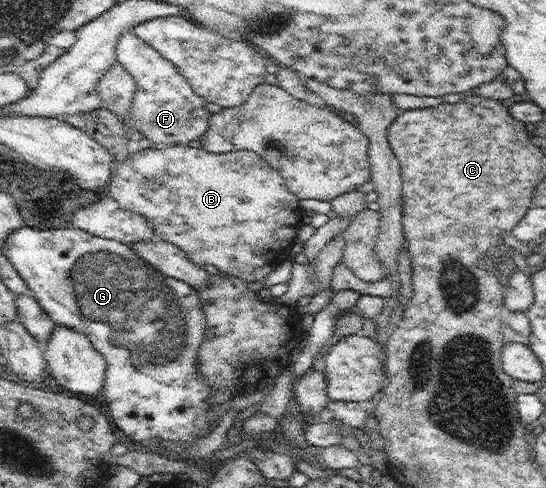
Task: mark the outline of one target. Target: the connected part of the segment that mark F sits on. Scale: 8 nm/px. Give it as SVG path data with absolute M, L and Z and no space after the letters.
M132 30L122 35L115 52L117 61L136 82L134 103L126 122L141 131L144 138L152 140L156 149L201 139L208 131L210 112L204 107L206 101L192 89L180 70L152 46L142 42Z

